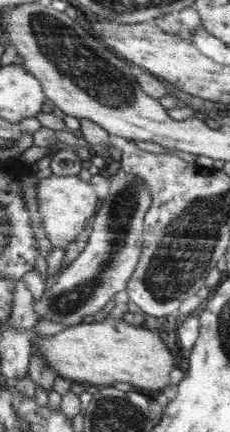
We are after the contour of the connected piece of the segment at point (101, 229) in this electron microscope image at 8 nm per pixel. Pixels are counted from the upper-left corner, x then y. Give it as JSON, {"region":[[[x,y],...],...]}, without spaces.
{"region":[[[119,169],[109,178],[109,191],[101,209],[93,220],[93,229],[83,252],[57,276],[54,287],[44,291],[38,301],[32,302],[33,310],[41,320],[62,323],[66,326],[82,324],[85,315],[102,311],[111,297],[127,286],[136,272],[144,247],[144,219],[152,207],[152,190],[131,173]]]}

